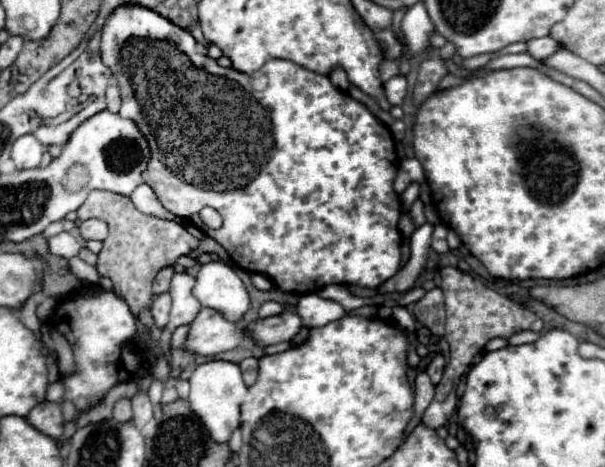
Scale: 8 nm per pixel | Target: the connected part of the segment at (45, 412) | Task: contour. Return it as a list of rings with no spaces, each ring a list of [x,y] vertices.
[[[42,402],[38,406],[34,406],[26,420],[36,428],[40,430],[42,434],[58,440],[62,436],[62,430],[64,430],[64,418],[62,418],[62,410],[60,410],[60,404],[52,404],[52,402]]]

